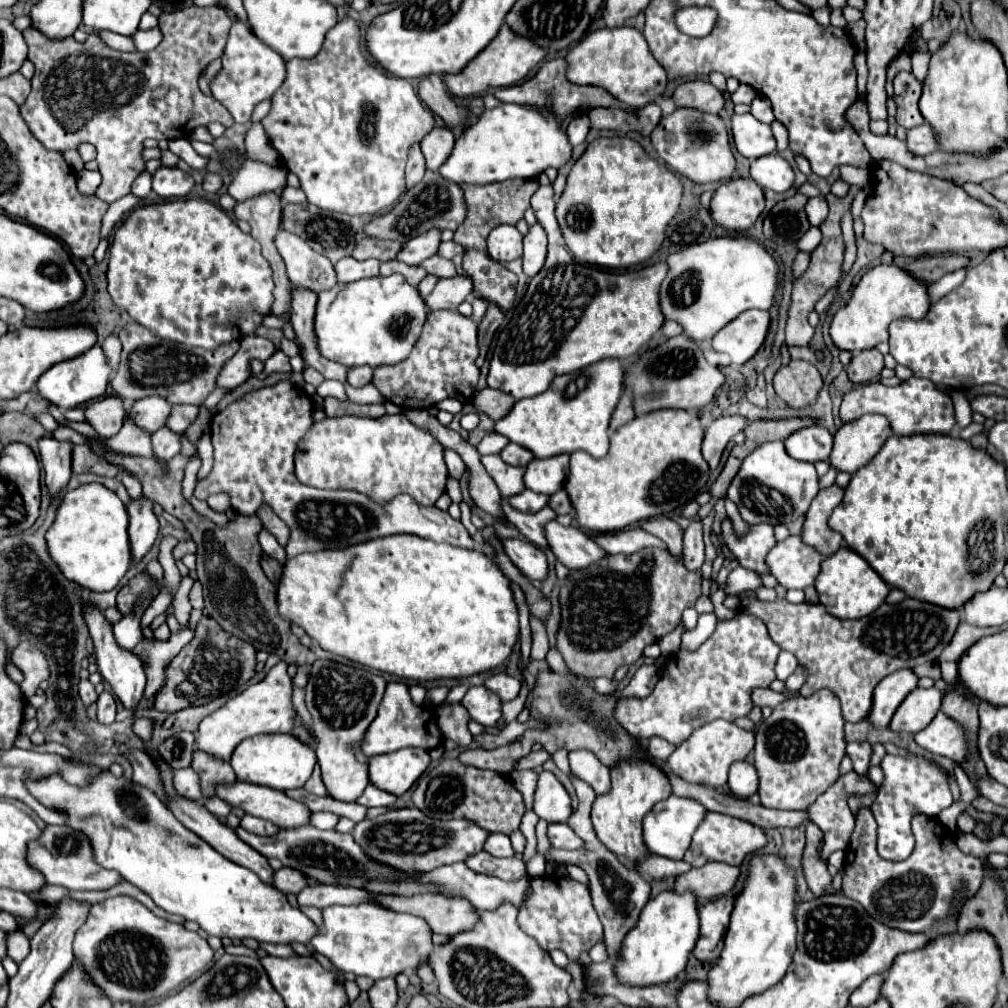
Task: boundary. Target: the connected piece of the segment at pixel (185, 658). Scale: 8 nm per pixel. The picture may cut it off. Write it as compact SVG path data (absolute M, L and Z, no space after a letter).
M203 616L197 624L193 640L169 662L165 670L165 684L155 696L155 710L179 712L183 708L201 706L221 694L229 694L235 686L243 686L255 676L257 650L251 644L227 634L215 620Z

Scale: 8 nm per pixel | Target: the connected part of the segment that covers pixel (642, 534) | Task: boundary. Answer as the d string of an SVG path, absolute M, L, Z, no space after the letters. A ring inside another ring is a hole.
M635 526L635 528L627 528L621 530L617 534L605 534L605 536L597 536L595 542L607 552L607 554L635 554L643 548L649 546L663 546L663 540L659 540L657 536L649 534L647 530Z

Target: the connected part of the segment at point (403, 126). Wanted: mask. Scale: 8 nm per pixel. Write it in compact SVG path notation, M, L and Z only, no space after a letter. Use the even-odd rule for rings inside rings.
M345 17L341 22L337 22L329 32L327 32L327 38L319 50L319 54L315 58L309 58L307 62L299 60L299 58L293 58L291 62L287 62L287 78L285 82L281 84L281 88L273 94L271 98L271 112L261 120L267 136L269 136L269 142L271 146L281 154L285 166L295 172L301 180L301 186L303 186L303 192L307 196L307 202L323 208L323 210L331 210L331 212L343 212L343 214L357 214L357 216L363 216L363 214L379 214L381 210L393 206L403 194L405 194L405 180L403 180L403 174L405 174L405 164L407 164L407 154L409 154L409 148L417 142L423 140L425 134L431 132L431 128L435 126L435 116L433 112L419 100L415 88L405 82L403 78L395 78L395 76L389 76L381 66L377 66L373 60L369 60L369 56L361 50L361 34L359 34L359 28L355 24L355 20L350 17Z

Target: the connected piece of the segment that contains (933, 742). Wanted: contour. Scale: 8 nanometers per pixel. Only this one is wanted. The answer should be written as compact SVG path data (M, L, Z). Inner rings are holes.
M937 712L933 722L915 734L915 742L927 752L951 758L957 764L963 762L967 754L963 730L959 730L959 724L955 724L955 720L951 720L943 712Z

